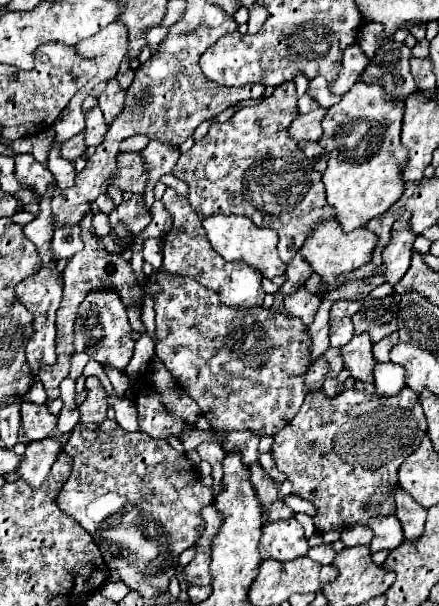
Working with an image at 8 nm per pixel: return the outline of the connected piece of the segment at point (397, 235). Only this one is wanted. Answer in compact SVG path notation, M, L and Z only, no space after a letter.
M404 213L392 225L392 237L382 251L384 269L388 269L388 283L396 285L410 267L412 245L418 235L410 229L410 213Z

